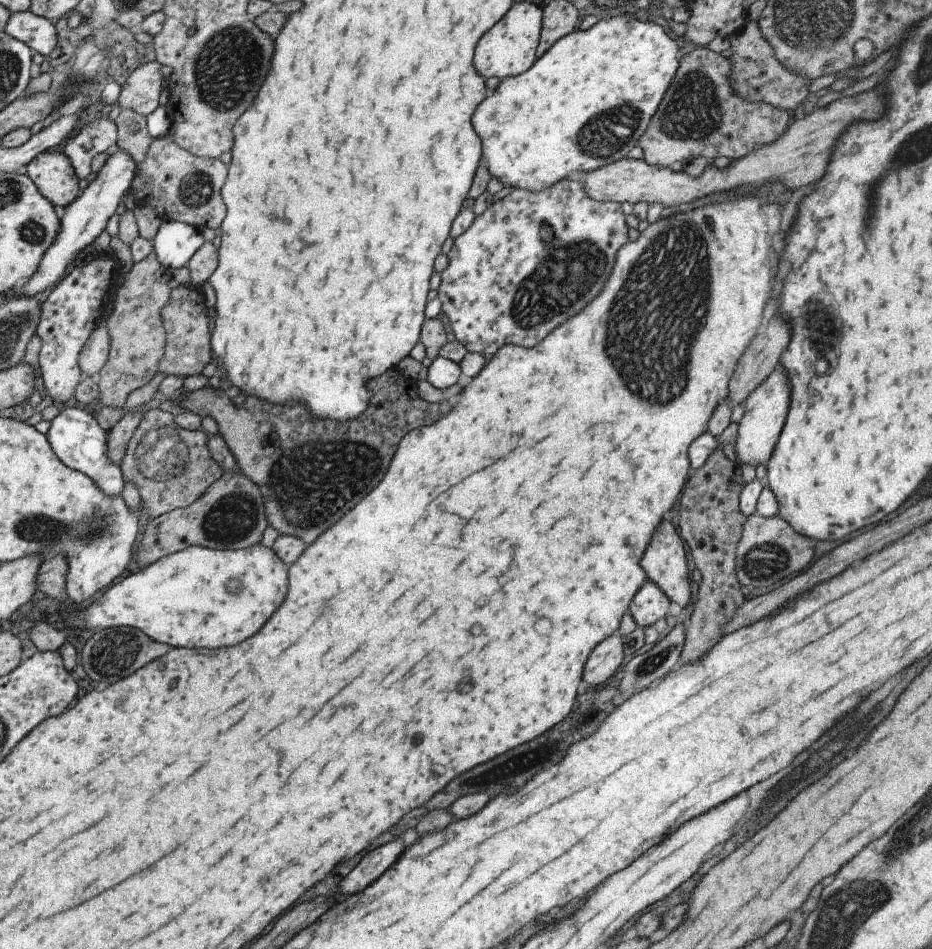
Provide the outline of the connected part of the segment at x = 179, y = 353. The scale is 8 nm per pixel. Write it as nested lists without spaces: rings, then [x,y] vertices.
[[[196,284],[181,285],[170,290],[167,304],[160,310],[166,341],[162,360],[158,371],[167,375],[191,376],[200,374],[203,367],[210,361],[209,319],[203,305],[201,286]]]

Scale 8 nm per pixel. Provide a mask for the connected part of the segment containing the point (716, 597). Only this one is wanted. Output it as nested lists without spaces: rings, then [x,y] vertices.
[[[717,441],[709,456],[695,474],[683,483],[679,493],[677,526],[680,538],[687,544],[694,566],[699,570],[701,580],[697,588],[697,599],[689,617],[689,626],[684,634],[679,664],[697,662],[707,650],[717,644],[723,636],[722,629],[734,617],[735,611],[745,602],[741,584],[735,574],[736,544],[741,536],[745,517],[738,507],[738,496],[744,487],[740,466],[729,461],[721,452]]]

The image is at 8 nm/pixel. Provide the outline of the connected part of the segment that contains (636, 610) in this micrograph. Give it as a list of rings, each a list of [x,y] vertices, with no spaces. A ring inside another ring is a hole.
[[[645,580],[630,600],[627,612],[641,630],[652,625],[658,618],[665,618],[668,615],[669,602],[666,594],[654,582]]]

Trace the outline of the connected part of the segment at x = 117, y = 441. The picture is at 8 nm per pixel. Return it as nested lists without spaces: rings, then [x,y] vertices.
[[[125,411],[121,420],[117,421],[116,424],[106,432],[106,455],[108,461],[116,467],[119,466],[126,453],[126,446],[142,414],[143,412],[131,415],[130,412]]]

